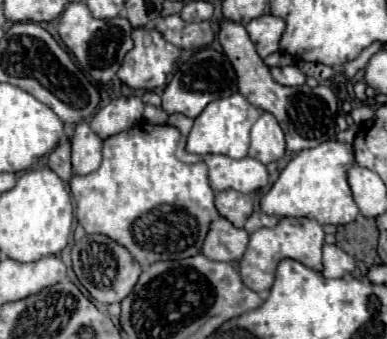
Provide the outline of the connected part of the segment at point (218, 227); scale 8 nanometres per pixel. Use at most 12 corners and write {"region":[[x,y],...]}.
{"region":[[217,218],[203,242],[209,260],[239,262],[249,234]]}

